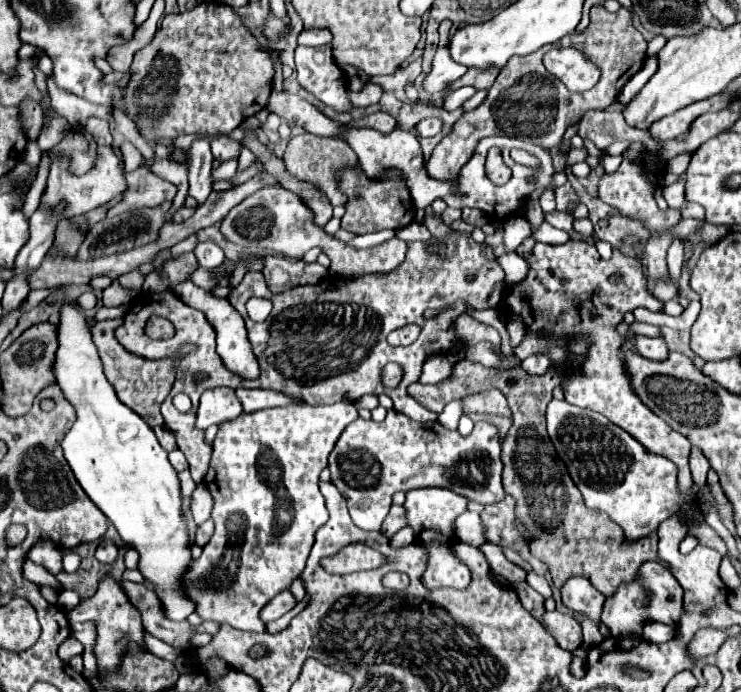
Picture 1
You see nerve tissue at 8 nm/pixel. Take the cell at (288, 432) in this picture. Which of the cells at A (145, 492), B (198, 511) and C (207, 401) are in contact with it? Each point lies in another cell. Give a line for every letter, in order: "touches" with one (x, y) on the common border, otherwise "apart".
A: touches (186, 588)
B: touches (212, 498)
C: touches (231, 419)

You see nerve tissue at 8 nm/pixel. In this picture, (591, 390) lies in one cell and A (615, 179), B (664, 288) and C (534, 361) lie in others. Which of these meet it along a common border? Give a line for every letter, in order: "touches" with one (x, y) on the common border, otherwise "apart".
A: touches (645, 275)
B: touches (655, 297)
C: touches (539, 352)

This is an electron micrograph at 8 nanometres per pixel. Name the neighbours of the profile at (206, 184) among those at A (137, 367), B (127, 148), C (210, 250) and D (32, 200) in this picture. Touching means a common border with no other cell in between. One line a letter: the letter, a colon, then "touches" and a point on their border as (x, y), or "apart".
A: apart
B: apart
C: apart
D: apart

